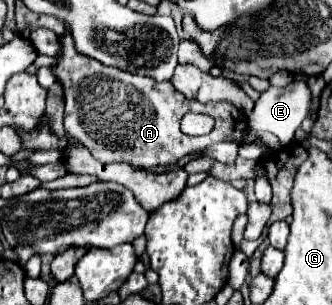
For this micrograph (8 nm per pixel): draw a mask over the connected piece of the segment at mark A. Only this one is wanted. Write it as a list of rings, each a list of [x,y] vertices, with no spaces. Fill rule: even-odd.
[[[67,29],[60,40],[63,50],[53,74],[57,74],[57,80],[65,92],[65,130],[99,162],[127,162],[135,167],[149,168],[159,164],[175,164],[185,154],[201,152],[205,146],[217,142],[241,142],[247,120],[233,104],[201,104],[185,98],[169,82],[155,82],[153,78],[103,66],[73,48],[73,38]],[[187,112],[213,116],[215,128],[204,136],[185,136],[179,130],[179,122]]]

